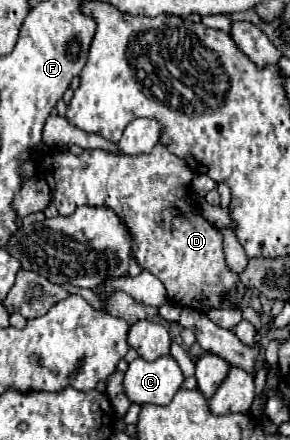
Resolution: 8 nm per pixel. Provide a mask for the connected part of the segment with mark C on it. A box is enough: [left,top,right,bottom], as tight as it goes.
[124,355,184,405]

